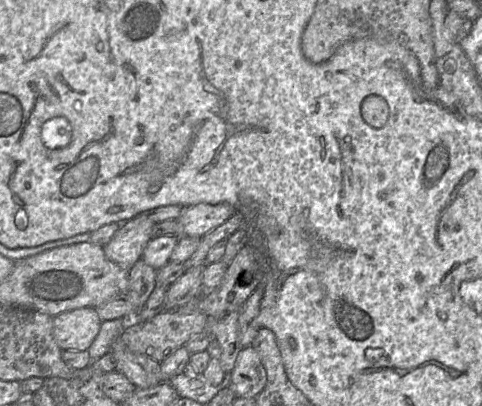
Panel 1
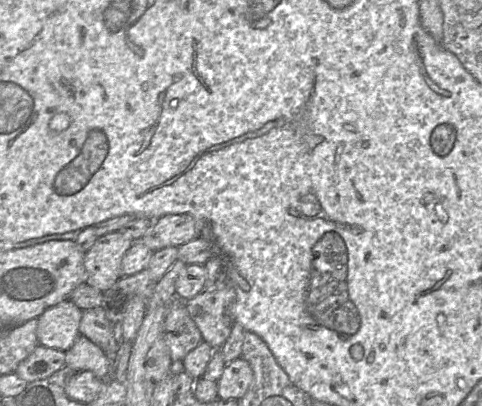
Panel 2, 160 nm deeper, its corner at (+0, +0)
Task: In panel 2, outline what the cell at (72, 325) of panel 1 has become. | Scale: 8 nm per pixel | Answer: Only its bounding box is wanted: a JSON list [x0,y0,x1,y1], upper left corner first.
[36,300,83,351]

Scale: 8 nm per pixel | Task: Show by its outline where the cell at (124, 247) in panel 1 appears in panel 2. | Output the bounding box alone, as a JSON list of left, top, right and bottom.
[84,231,133,292]

